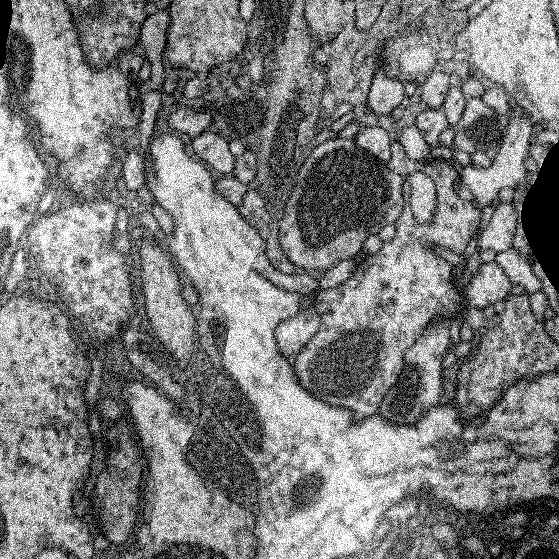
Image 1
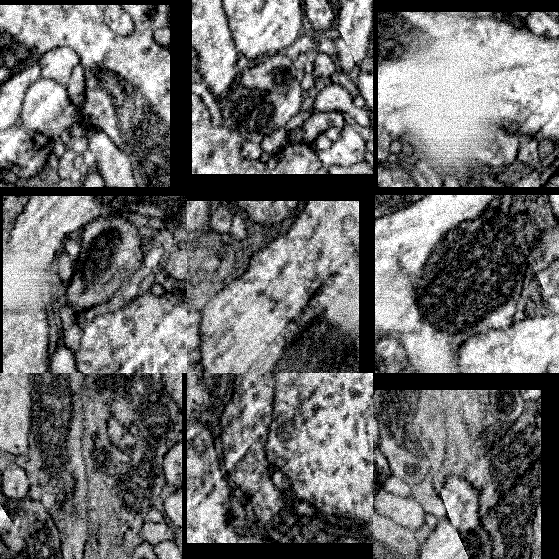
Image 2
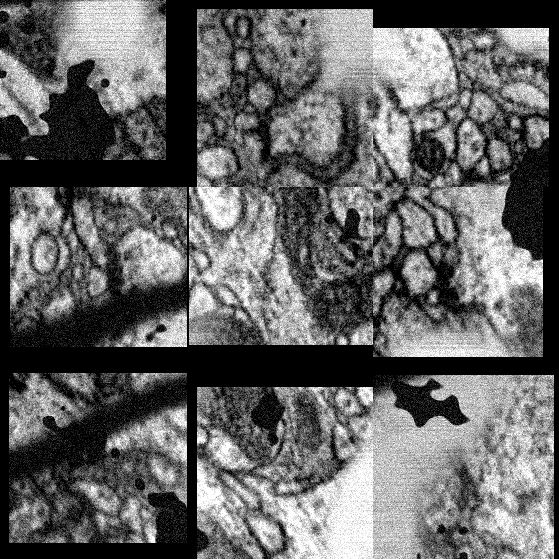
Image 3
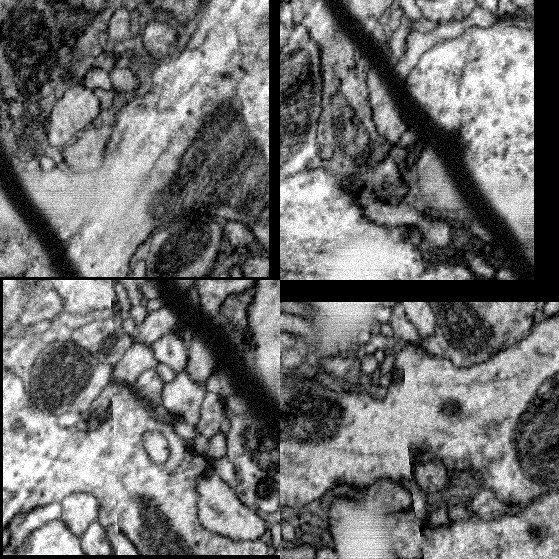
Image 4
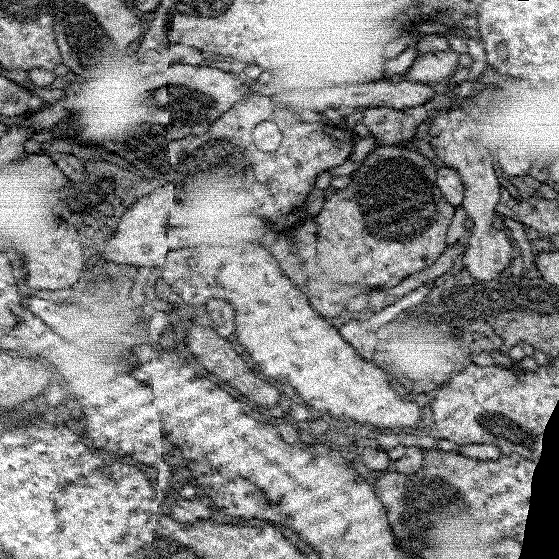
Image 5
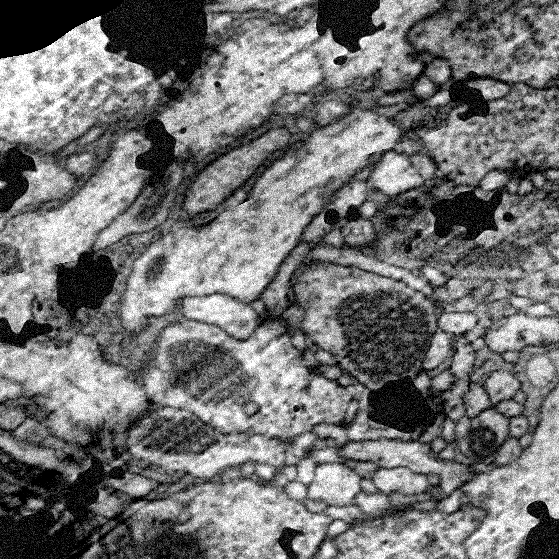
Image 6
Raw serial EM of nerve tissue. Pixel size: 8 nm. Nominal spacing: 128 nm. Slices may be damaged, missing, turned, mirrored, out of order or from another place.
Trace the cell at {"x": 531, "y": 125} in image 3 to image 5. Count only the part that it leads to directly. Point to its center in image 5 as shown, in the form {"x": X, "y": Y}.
{"x": 548, "y": 217}

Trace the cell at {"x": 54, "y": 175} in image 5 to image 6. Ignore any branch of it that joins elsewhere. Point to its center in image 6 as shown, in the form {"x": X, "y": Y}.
{"x": 8, "y": 418}

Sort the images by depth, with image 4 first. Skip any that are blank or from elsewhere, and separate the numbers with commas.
4, 2, 3, 1, 6, 5

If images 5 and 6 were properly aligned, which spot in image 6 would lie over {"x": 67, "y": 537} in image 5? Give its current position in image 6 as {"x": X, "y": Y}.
{"x": 85, "y": 34}

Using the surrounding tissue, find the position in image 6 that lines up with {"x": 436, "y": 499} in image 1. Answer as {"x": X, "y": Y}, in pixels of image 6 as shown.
{"x": 115, "y": 500}

